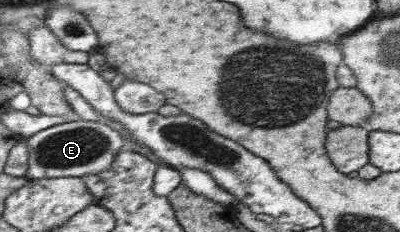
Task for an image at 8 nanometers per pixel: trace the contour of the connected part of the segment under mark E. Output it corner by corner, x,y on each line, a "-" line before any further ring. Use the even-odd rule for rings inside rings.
77,118
40,130
25,139
28,151
27,180
44,178
80,177
98,174
112,164
113,156
125,148
122,137
112,127
102,122

